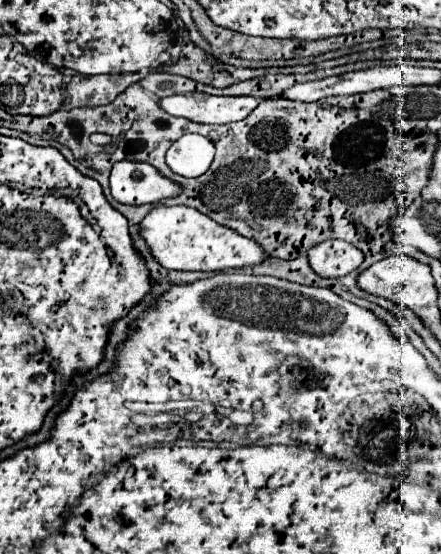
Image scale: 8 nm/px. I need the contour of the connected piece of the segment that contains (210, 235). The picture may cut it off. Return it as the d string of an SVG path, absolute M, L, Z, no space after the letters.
M184 205L152 209L150 215L142 219L140 227L142 237L152 249L152 255L166 269L224 271L224 269L242 269L250 265L260 265L262 261L266 261L266 251L254 239L248 239L234 229L218 225L200 211Z

